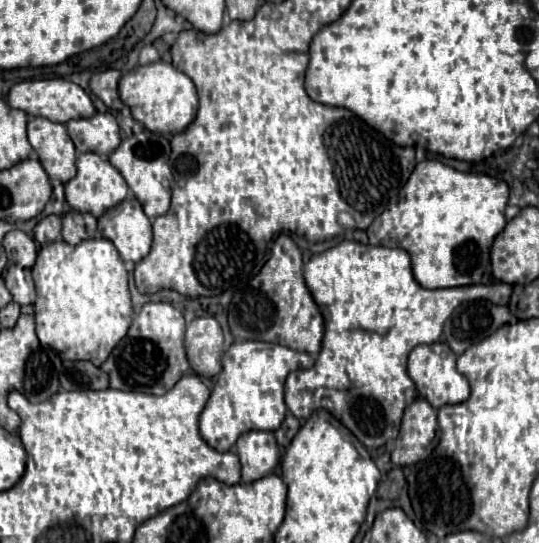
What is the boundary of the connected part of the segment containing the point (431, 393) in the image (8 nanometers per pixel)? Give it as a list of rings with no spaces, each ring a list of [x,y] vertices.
[[[419,344],[409,354],[407,372],[417,386],[421,398],[425,398],[433,408],[441,408],[447,404],[459,404],[469,398],[469,382],[455,368],[457,356],[451,352],[447,344]]]

